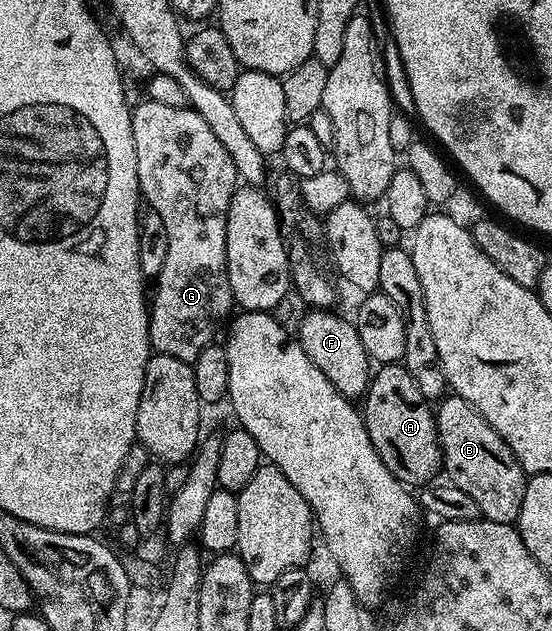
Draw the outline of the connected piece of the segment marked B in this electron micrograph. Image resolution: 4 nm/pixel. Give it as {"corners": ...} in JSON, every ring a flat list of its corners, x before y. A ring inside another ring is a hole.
{"corners":[[448,393,434,407,434,412,435,422,439,426,439,443,443,446,446,481,473,496,480,515,486,521,518,523,529,478,517,456,513,456,509,444,501,440,489,420,485,420,485,416,481,416,473,404,457,393]]}

